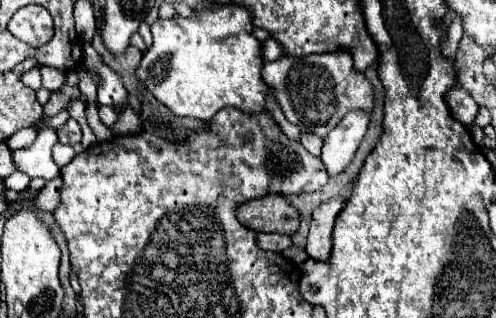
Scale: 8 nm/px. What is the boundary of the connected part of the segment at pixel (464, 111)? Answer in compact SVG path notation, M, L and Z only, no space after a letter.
M455 84L455 88L447 92L445 102L449 104L449 110L453 112L453 118L457 118L463 126L473 124L479 106L475 104L475 100L471 98L471 94L467 90L463 90L459 84Z

